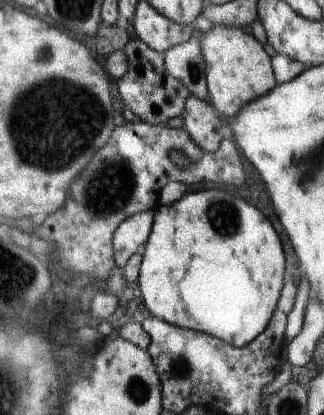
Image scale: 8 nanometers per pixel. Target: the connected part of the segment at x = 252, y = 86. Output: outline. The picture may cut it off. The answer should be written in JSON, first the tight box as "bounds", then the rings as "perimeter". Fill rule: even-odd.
{"bounds":[201,24,278,121],"perimeter":[[[222,24],[214,25],[202,36],[201,50],[209,91],[208,101],[225,121],[235,118],[247,103],[266,95],[278,84],[271,57],[264,48],[251,34]]]}

